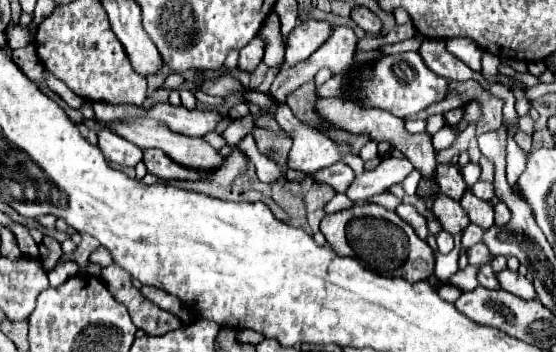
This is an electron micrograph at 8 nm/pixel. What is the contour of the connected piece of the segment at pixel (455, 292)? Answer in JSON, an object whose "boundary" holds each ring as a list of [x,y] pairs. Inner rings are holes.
{"boundary":[[[438,284],[438,296],[440,296],[442,300],[446,300],[446,302],[456,302],[456,298],[458,298],[460,294],[462,294],[462,292],[460,292],[456,286],[448,286],[448,284],[440,286],[440,284]]]}

